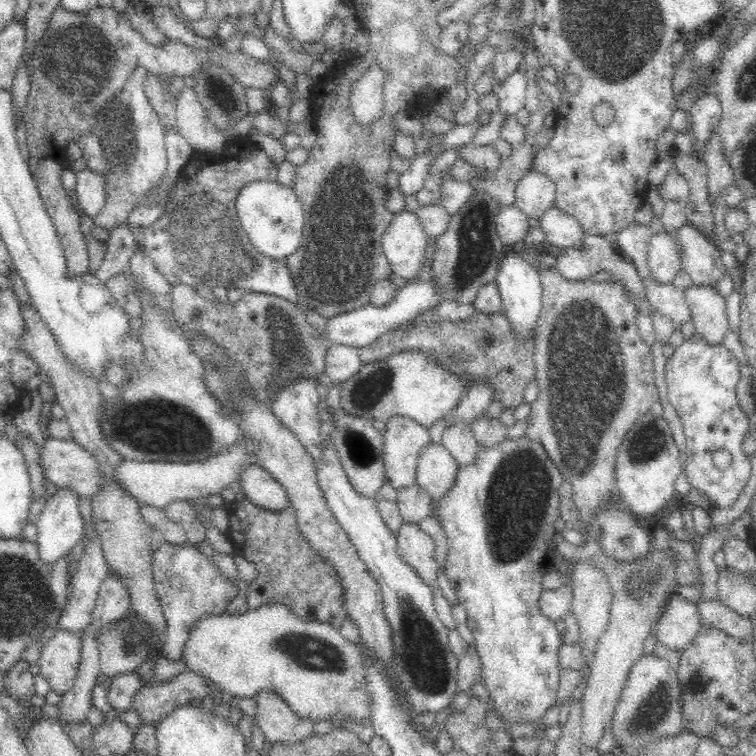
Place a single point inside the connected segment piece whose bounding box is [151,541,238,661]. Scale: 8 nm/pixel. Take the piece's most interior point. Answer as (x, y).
(188, 585)

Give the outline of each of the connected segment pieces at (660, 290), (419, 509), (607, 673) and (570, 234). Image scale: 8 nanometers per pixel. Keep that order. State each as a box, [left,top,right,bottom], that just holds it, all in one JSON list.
[[642,276,693,326],[395,483,433,523],[553,532,679,751],[539,205,585,249]]

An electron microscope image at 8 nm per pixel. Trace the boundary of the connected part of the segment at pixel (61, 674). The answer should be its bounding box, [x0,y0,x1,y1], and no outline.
[37,628,81,695]

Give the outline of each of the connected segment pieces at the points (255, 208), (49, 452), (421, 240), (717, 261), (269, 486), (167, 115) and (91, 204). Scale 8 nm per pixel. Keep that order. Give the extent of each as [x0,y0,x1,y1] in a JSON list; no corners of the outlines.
[[235,180,304,262],[39,438,101,499],[381,211,430,281],[667,223,728,286],[238,464,289,511],[145,72,185,128],[74,167,106,217]]

